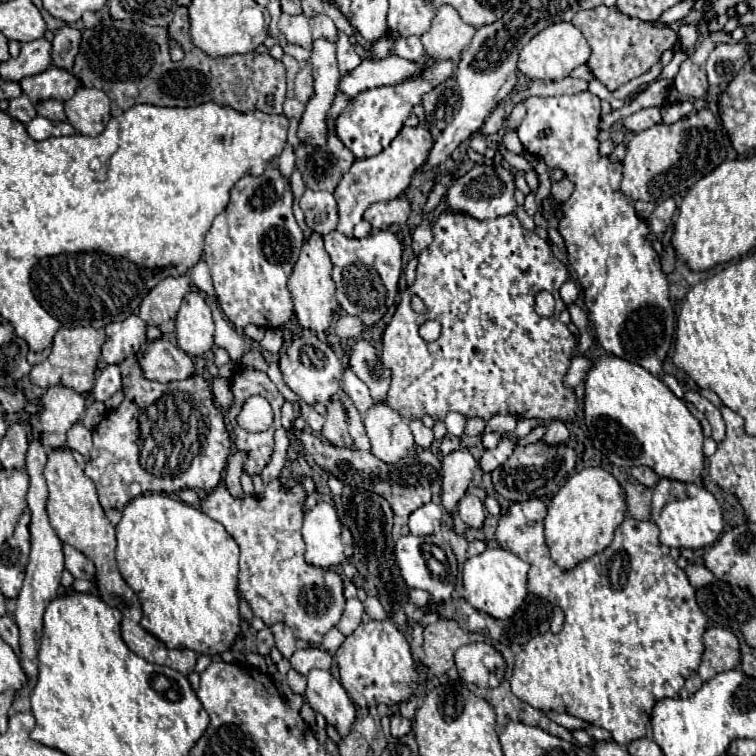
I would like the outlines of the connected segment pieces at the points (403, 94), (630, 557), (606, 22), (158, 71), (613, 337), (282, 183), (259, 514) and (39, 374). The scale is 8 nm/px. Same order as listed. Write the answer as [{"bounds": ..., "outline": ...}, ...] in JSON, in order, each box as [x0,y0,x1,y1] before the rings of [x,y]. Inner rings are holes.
[{"bounds":[334,59,458,159],"outline":[[[428,59],[426,61],[426,67],[420,73],[408,77],[406,81],[402,81],[398,85],[388,85],[388,87],[376,87],[376,89],[362,91],[360,95],[356,95],[350,101],[350,105],[336,119],[336,123],[334,123],[336,135],[354,153],[356,159],[378,155],[400,133],[404,121],[412,115],[414,105],[420,105],[422,103],[422,97],[426,93],[430,93],[430,89],[434,89],[442,81],[450,79],[454,75],[454,69],[456,67],[458,67],[458,61],[450,61],[450,59],[446,59],[446,61],[442,61],[442,59]]]},{"bounds":[496,499,706,747],"outline":[[[538,499],[512,503],[506,515],[500,517],[496,529],[500,547],[530,563],[528,591],[552,601],[566,615],[564,629],[558,635],[542,633],[530,639],[516,655],[514,673],[510,677],[512,693],[536,709],[568,713],[602,727],[610,731],[620,747],[626,747],[630,741],[646,737],[654,703],[664,697],[676,697],[690,673],[698,667],[704,653],[702,633],[706,631],[706,615],[694,599],[696,591],[688,583],[688,575],[678,569],[670,555],[670,547],[658,541],[660,531],[652,521],[626,517],[616,529],[614,541],[602,553],[580,563],[574,571],[564,573],[550,559],[544,543],[544,517],[546,505]]]},{"bounds":[574,5,678,91],"outline":[[[598,5],[594,9],[582,9],[574,15],[574,27],[580,29],[580,33],[586,37],[592,53],[588,59],[588,67],[592,75],[608,87],[608,91],[614,91],[616,87],[628,83],[634,77],[640,77],[646,73],[652,65],[656,65],[664,51],[670,51],[678,43],[678,33],[660,23],[660,21],[638,21],[634,17],[626,17],[620,13],[620,9]]]},{"bounds":[72,7,286,117],"outline":[[[178,7],[174,13],[172,23],[168,29],[164,27],[150,27],[134,21],[114,21],[106,19],[100,21],[94,29],[84,29],[82,31],[82,43],[80,43],[80,53],[76,55],[72,75],[82,81],[84,87],[96,87],[102,89],[112,107],[112,117],[122,115],[126,109],[138,105],[138,103],[148,103],[148,105],[164,105],[164,107],[192,107],[200,103],[220,103],[220,105],[230,105],[236,111],[254,111],[260,109],[264,113],[282,113],[282,101],[286,93],[286,79],[284,79],[284,65],[270,55],[258,55],[258,53],[246,53],[246,55],[234,55],[234,57],[208,57],[202,53],[198,47],[190,43],[188,35],[188,9]],[[166,31],[174,35],[174,39],[180,41],[184,47],[186,55],[182,61],[174,63],[170,61],[168,45],[166,45]]]},{"bounds":[518,91,674,375],"outline":[[[588,91],[560,97],[530,97],[524,101],[528,107],[526,119],[518,129],[518,137],[524,149],[536,157],[542,157],[548,167],[564,169],[566,179],[574,183],[574,193],[562,203],[564,217],[558,225],[568,249],[568,261],[582,285],[582,301],[588,311],[588,321],[594,327],[596,339],[606,353],[632,361],[652,375],[662,373],[664,357],[670,349],[674,335],[674,311],[668,299],[668,279],[660,269],[658,253],[644,239],[648,235],[646,221],[636,217],[634,199],[620,193],[622,165],[612,163],[608,157],[598,155],[598,123],[600,123],[600,99]],[[550,127],[552,133],[542,137],[540,131]]]},{"bounds":[204,163,302,331],"outline":[[[270,163],[260,177],[242,177],[232,189],[230,203],[206,233],[204,261],[210,269],[218,305],[240,331],[246,325],[264,329],[284,327],[292,319],[292,299],[286,281],[300,255],[302,229],[292,215],[290,183]]]},{"bounds":[200,479,344,645],"outline":[[[304,479],[300,485],[296,485],[292,491],[286,491],[280,487],[278,481],[272,481],[266,485],[264,497],[244,497],[244,499],[234,499],[224,483],[218,485],[212,493],[204,495],[200,509],[214,521],[222,523],[226,533],[236,541],[236,545],[240,547],[240,575],[238,575],[238,591],[246,597],[246,601],[250,603],[252,611],[256,617],[260,617],[266,625],[274,625],[278,621],[286,623],[292,633],[302,639],[308,641],[312,645],[320,645],[324,635],[340,621],[342,611],[344,611],[344,587],[342,587],[342,579],[338,573],[334,571],[326,571],[314,565],[308,565],[304,561],[304,541],[300,535],[300,527],[302,527],[302,503],[306,499],[306,495],[314,489],[312,479]]]},{"bounds":[30,327,104,395],"outline":[[[74,327],[74,329],[60,329],[56,335],[54,335],[54,341],[52,341],[52,353],[50,357],[32,367],[30,371],[30,381],[40,387],[40,389],[46,389],[50,385],[56,385],[56,383],[62,383],[82,395],[86,395],[92,385],[94,385],[94,373],[96,373],[96,361],[98,361],[98,355],[100,355],[100,347],[104,343],[104,331],[102,329],[94,329],[94,327]]]}]

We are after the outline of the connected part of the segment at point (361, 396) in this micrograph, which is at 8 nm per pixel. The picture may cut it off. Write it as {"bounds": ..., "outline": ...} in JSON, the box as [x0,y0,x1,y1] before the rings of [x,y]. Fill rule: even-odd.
{"bounds":[340,367,374,413],"outline":[[[346,367],[346,371],[344,371],[344,377],[340,381],[340,387],[354,401],[354,405],[356,405],[356,409],[360,413],[366,413],[368,407],[374,403],[374,399],[370,397],[370,391],[366,387],[366,383],[360,381],[358,375],[350,367]]]}

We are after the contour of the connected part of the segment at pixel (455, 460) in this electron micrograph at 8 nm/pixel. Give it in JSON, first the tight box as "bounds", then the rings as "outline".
{"bounds":[442,451,476,517],"outline":[[[454,451],[442,457],[442,505],[450,517],[454,517],[456,505],[466,493],[476,465],[470,451]]]}

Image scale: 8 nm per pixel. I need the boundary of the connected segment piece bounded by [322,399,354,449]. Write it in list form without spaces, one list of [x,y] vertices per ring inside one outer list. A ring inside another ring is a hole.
[[[332,399],[328,403],[328,415],[326,415],[322,435],[328,439],[328,443],[332,443],[336,447],[348,447],[348,449],[354,447],[354,441],[352,441],[348,427],[346,427],[346,415],[344,415],[338,399]]]

